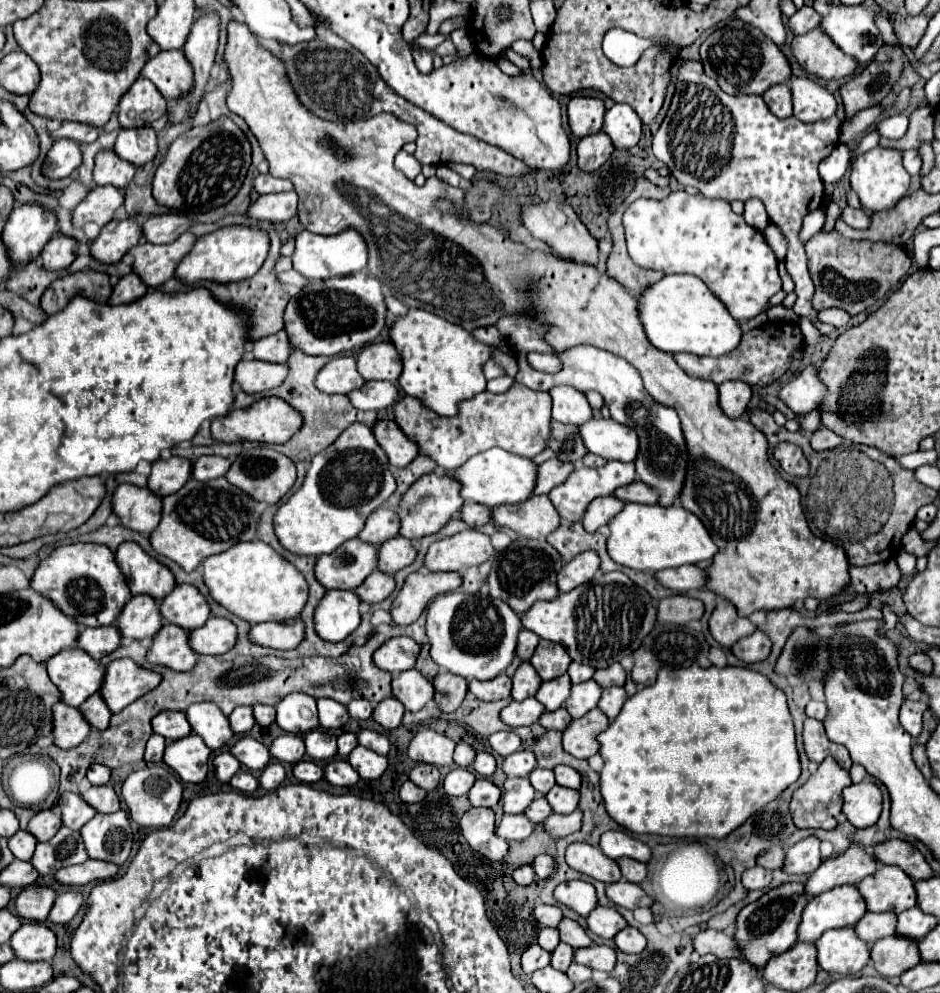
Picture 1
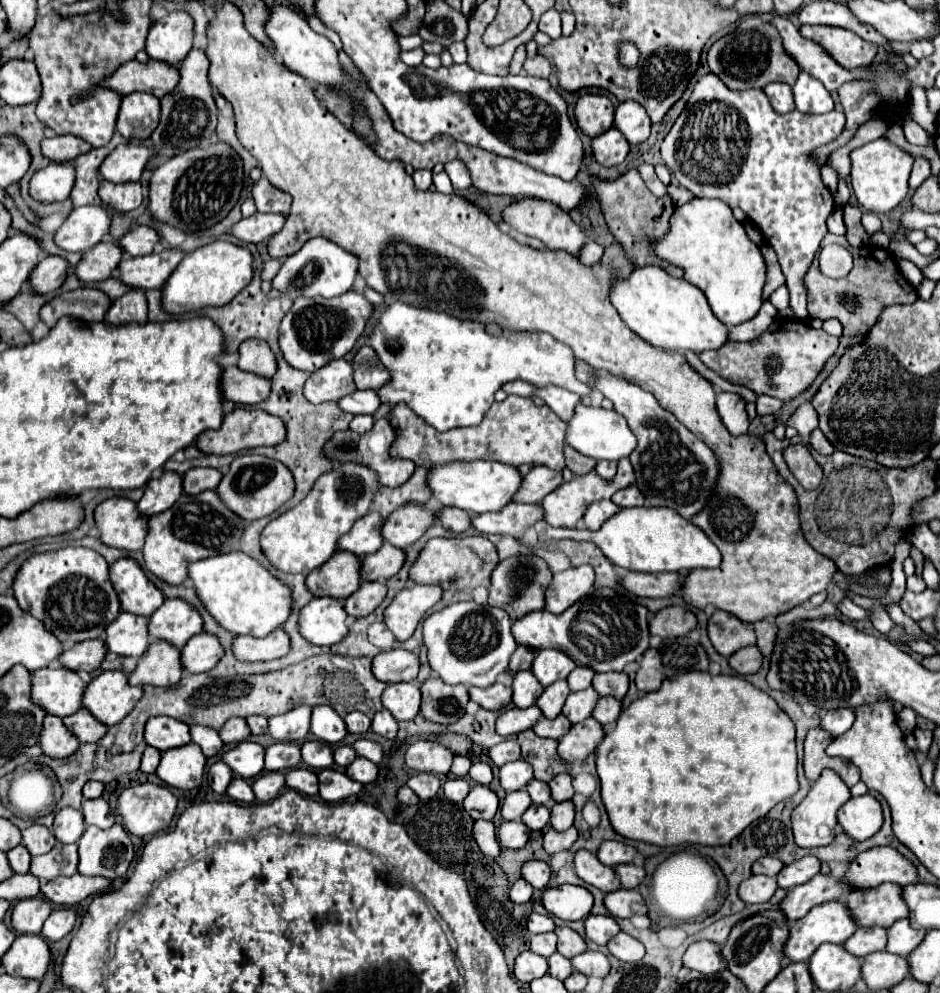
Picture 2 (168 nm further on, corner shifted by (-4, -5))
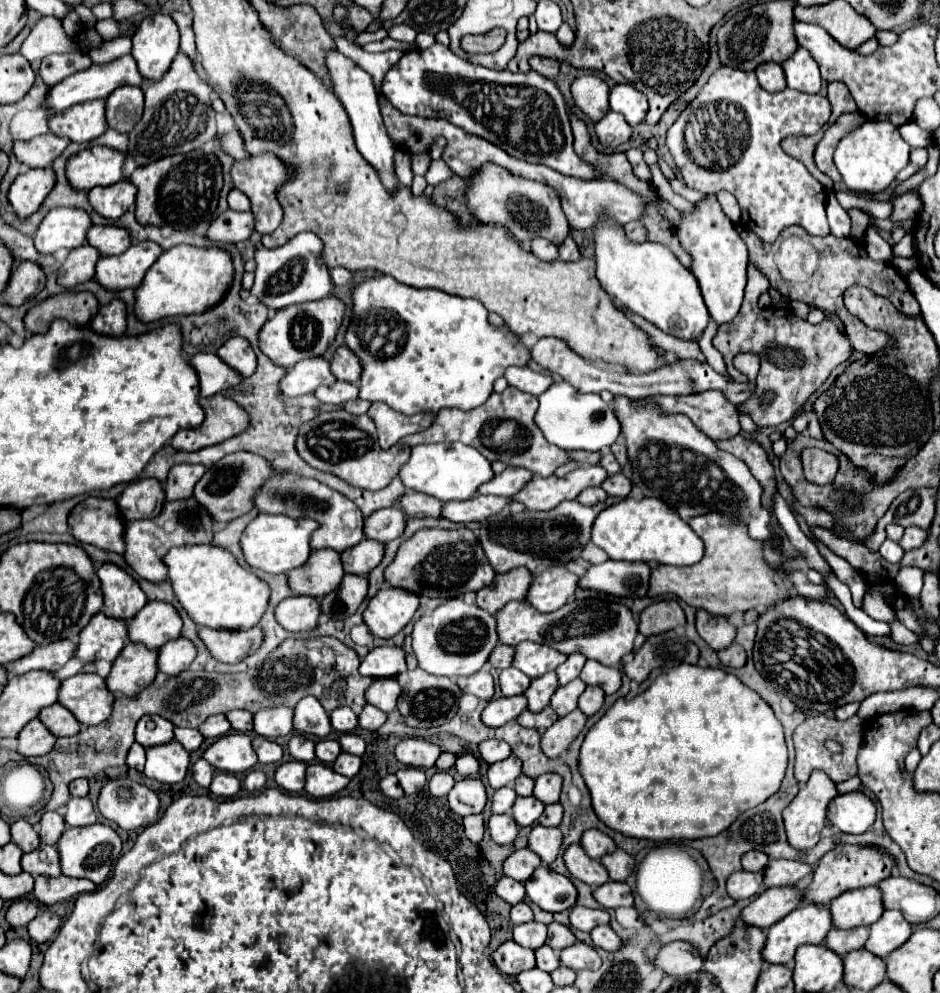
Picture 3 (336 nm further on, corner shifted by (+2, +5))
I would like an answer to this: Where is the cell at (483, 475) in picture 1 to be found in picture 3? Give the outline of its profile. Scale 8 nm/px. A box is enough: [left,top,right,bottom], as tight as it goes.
[398,444,494,502]

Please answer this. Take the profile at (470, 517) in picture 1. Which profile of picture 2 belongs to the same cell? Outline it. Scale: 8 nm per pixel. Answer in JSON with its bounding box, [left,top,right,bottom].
[438,508,472,534]

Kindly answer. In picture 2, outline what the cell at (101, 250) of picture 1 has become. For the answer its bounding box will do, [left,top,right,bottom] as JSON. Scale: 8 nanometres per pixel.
[76,242,124,282]

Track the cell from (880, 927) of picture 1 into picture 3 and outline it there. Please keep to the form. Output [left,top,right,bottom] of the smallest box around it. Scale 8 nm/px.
[824,928,868,956]

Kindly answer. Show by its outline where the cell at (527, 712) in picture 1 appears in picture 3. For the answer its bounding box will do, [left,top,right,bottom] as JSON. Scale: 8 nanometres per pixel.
[482,696,526,728]

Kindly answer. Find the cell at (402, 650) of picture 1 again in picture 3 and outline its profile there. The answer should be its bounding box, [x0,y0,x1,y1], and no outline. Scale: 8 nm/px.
[360,646,406,678]

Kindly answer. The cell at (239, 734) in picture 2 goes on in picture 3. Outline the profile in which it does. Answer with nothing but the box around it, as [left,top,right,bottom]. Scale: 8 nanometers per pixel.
[198,714,230,738]

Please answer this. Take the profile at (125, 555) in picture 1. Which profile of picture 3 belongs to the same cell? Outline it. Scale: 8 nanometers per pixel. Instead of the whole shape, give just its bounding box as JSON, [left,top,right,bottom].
[96,564,148,620]

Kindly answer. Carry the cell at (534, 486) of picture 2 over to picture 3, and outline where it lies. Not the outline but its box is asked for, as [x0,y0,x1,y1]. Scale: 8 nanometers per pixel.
[478,468,532,498]

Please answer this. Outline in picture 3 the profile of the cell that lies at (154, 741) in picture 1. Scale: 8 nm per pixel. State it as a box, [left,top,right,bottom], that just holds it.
[126,742,146,772]

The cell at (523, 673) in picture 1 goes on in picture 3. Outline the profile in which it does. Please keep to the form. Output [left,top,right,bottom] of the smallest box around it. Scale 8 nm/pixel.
[500,668,530,696]

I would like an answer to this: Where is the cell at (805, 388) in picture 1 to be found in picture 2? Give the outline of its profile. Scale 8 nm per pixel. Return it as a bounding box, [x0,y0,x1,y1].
[756,396,782,414]

